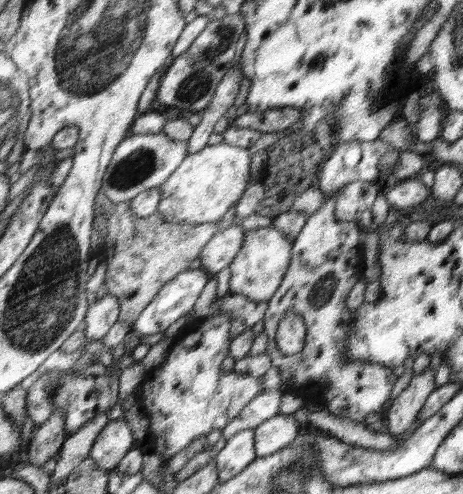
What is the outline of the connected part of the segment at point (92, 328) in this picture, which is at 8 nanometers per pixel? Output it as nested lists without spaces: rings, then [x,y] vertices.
[[[112,293],[98,299],[88,314],[87,340],[92,342],[103,339],[114,328],[114,324],[119,322],[122,310],[120,299]]]

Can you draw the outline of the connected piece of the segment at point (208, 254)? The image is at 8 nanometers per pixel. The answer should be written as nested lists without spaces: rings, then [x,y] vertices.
[[[234,224],[219,233],[200,257],[202,267],[213,277],[232,266],[247,242],[246,231]]]

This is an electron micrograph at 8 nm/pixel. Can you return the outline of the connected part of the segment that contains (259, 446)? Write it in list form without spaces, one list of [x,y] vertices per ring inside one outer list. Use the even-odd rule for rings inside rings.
[[[276,415],[254,429],[256,457],[270,457],[298,437],[300,423],[292,415]]]

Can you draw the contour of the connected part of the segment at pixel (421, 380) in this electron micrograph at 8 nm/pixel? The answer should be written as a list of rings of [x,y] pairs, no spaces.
[[[431,367],[426,368],[420,374],[414,373],[408,386],[389,405],[386,424],[388,424],[392,438],[408,430],[415,422],[428,395],[436,388],[434,373]]]

